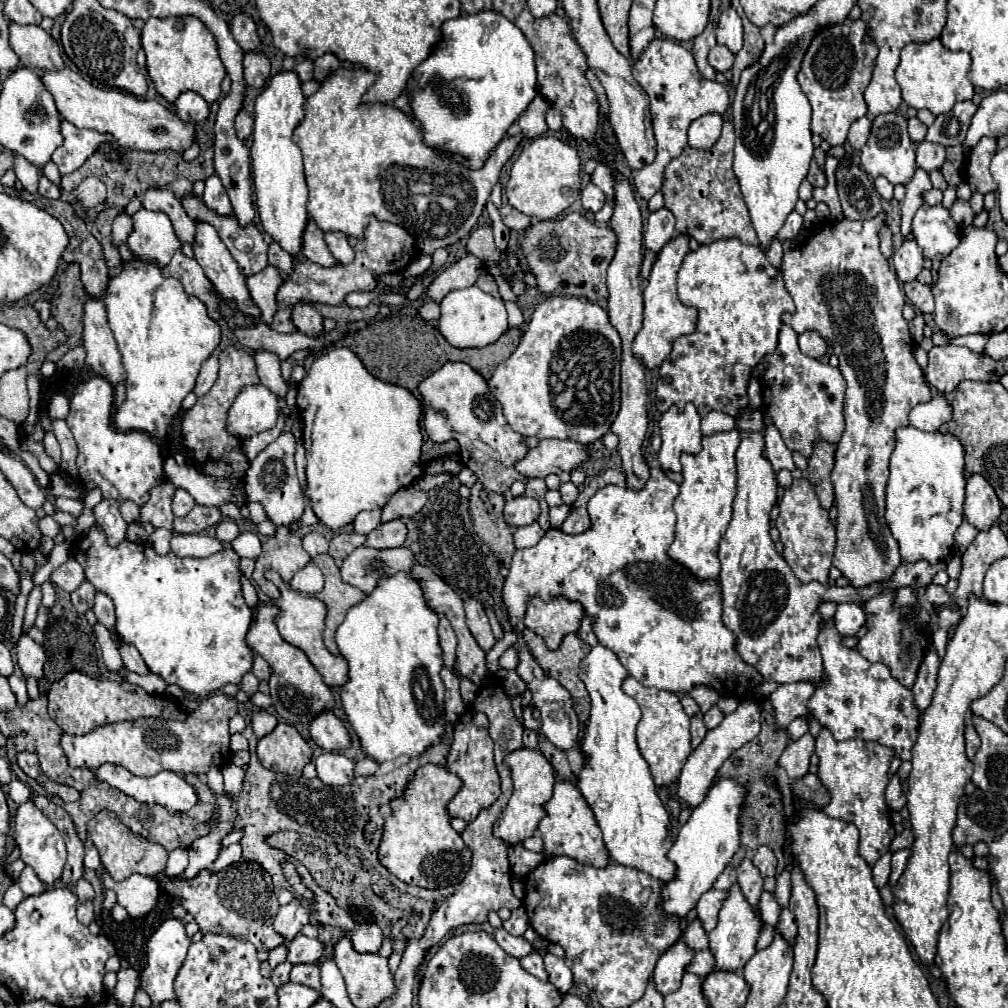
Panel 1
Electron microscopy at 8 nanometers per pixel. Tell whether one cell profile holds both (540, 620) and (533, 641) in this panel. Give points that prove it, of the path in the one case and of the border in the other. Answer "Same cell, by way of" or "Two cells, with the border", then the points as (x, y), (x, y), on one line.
Two cells, with the border (522, 626), (541, 636), (550, 650), (557, 650), (562, 640), (568, 634), (578, 633)

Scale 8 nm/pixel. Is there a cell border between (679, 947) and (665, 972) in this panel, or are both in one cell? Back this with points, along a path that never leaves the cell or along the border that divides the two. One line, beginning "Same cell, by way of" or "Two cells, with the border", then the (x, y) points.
Same cell, by way of (678, 961)

